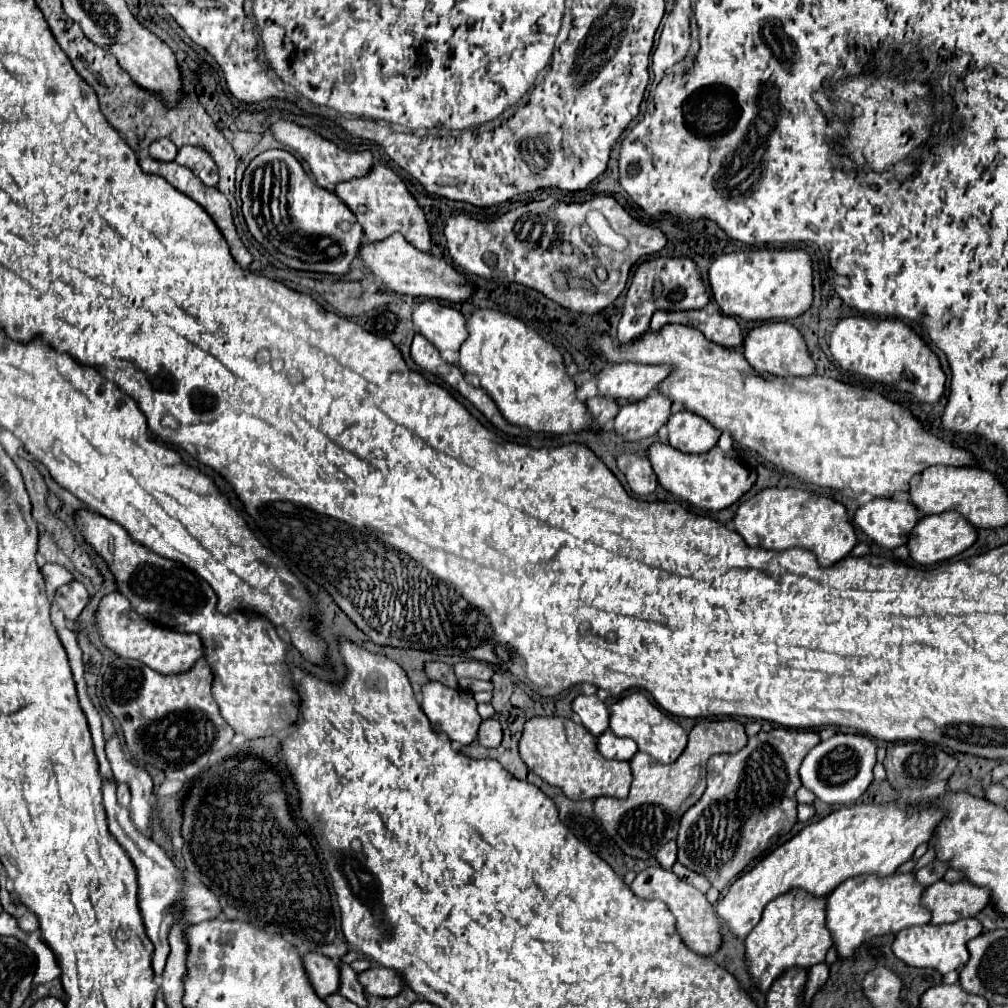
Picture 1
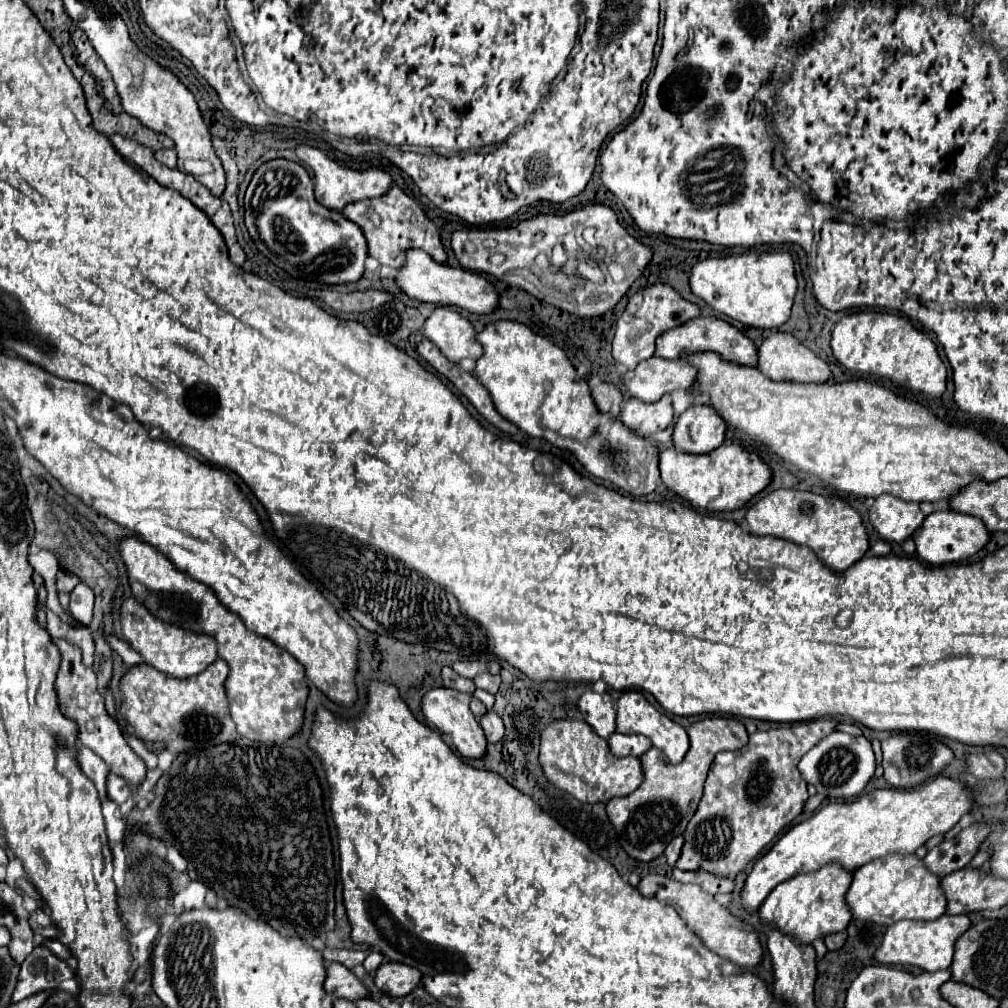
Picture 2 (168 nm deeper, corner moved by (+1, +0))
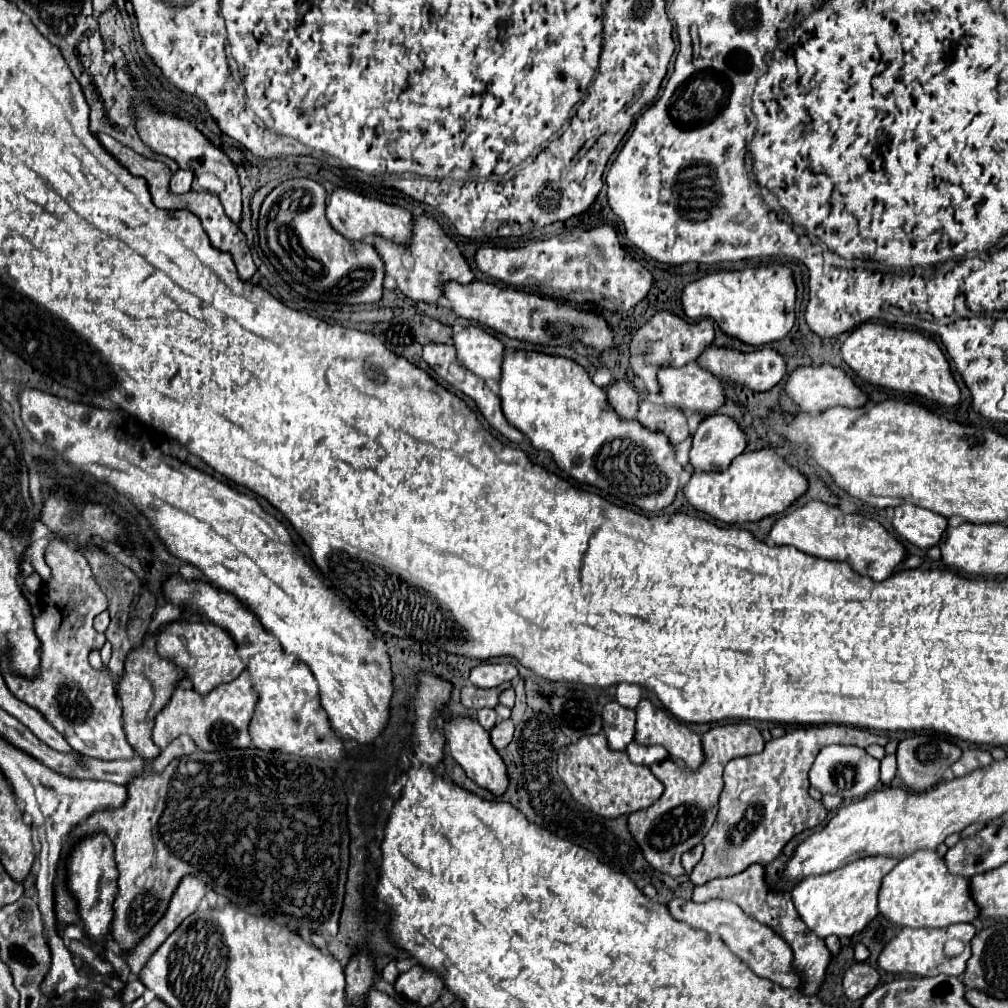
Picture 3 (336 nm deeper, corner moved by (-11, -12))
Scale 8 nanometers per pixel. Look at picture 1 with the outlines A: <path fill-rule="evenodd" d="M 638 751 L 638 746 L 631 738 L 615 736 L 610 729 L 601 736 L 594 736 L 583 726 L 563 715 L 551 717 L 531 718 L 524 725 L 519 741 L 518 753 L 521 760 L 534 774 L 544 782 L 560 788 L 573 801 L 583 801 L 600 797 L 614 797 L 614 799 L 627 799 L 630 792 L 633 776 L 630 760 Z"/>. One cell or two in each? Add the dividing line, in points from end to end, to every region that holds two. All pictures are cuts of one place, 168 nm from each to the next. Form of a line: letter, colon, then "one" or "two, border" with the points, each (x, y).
A: two, border (598, 737), (597, 748), (605, 757), (629, 761)

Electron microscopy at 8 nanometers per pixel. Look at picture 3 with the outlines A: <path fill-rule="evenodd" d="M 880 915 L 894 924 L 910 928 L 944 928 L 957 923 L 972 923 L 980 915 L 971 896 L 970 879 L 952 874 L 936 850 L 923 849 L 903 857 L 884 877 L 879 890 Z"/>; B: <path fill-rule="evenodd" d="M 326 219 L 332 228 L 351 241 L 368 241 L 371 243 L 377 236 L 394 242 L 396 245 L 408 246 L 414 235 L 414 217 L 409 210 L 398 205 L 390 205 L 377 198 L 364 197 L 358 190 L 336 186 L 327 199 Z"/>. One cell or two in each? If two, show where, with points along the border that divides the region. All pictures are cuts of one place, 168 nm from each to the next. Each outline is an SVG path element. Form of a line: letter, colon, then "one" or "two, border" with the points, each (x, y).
A: one
B: one

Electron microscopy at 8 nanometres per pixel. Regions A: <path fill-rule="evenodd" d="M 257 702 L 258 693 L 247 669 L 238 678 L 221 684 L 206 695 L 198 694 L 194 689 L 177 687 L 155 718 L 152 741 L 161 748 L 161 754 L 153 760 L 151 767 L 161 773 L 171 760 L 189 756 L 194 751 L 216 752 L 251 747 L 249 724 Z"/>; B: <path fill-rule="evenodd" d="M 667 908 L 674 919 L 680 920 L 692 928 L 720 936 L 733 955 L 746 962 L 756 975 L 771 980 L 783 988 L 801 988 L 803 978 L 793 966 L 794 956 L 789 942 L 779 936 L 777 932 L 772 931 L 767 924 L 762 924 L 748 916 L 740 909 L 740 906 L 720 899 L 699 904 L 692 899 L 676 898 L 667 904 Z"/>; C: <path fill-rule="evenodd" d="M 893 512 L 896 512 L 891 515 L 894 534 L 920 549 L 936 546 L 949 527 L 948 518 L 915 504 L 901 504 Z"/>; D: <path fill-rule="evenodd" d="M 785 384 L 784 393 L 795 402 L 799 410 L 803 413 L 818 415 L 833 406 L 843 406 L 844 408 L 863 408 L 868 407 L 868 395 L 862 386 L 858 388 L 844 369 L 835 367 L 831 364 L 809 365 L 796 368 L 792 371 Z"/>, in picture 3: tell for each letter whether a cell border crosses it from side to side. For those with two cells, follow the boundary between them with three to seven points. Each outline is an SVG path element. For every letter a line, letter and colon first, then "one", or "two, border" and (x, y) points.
A: two, border (161, 749), (175, 737), (186, 734), (195, 744), (197, 750)
B: one
C: one
D: one

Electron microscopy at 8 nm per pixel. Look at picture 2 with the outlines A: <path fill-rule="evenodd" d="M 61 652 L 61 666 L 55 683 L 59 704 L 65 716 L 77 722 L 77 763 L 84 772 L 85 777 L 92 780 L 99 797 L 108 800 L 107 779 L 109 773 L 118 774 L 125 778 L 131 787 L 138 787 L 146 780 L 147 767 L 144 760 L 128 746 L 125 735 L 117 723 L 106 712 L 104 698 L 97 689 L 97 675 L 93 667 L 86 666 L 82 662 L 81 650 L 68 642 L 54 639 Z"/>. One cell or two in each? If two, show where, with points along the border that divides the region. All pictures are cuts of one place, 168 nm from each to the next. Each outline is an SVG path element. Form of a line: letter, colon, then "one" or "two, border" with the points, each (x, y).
A: two, border (80, 744), (91, 749), (111, 772)

